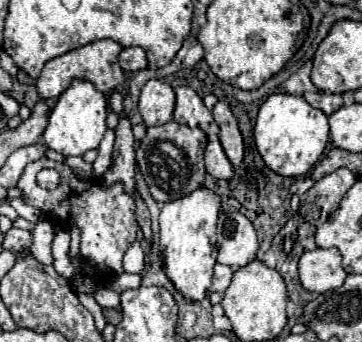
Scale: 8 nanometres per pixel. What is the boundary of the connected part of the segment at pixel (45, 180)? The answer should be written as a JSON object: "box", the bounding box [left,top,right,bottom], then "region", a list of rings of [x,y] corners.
{"box":[37,169,59,189],"region":[[[43,169],[39,175],[37,175],[37,183],[41,187],[47,187],[47,189],[55,189],[59,185],[59,173],[57,171],[51,171],[51,169]]]}

